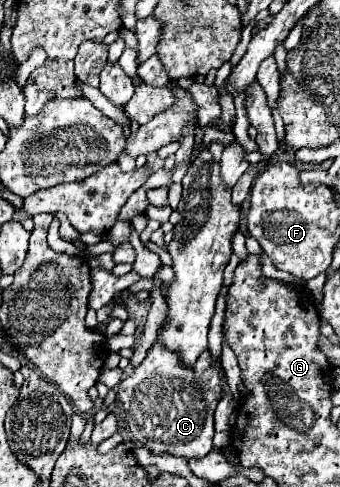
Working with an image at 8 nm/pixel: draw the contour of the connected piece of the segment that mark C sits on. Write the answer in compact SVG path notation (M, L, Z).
M156 339L144 363L118 385L118 399L132 437L152 455L170 453L198 459L214 449L214 409L222 399L222 385L222 365L210 351L198 357L194 369L182 369L178 355L158 345Z

